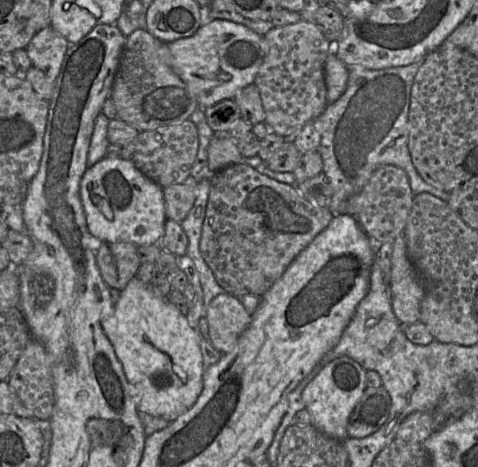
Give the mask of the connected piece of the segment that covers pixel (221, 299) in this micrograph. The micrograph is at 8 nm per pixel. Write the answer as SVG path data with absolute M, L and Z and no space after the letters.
M223 293L212 299L206 308L209 337L212 345L222 354L233 351L252 316L239 298Z

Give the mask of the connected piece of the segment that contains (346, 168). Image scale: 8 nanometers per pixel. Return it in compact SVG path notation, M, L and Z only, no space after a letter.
M424 58L407 66L371 70L362 65L349 67L347 87L342 96L333 103L327 104L323 113L315 119L315 128L321 136L318 152L323 162L323 174L331 183L335 197L329 207L334 215L345 213L347 200L362 191L373 172L384 165L394 165L404 170L408 176L413 195L429 193L444 202L450 193L427 184L414 167L408 150L408 115L414 78L422 66Z

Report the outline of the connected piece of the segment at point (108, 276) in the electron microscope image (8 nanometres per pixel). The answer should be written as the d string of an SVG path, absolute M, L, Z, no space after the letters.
M96 241L96 263L107 286L118 291L123 290L128 282L136 277L141 265L138 259L137 246L126 242L109 244L103 241Z

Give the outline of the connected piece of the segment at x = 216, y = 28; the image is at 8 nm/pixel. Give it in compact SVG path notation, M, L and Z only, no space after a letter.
M206 20L190 37L177 39L167 46L171 65L195 95L199 108L234 99L247 85L254 83L265 57L265 41L246 26L226 20Z

